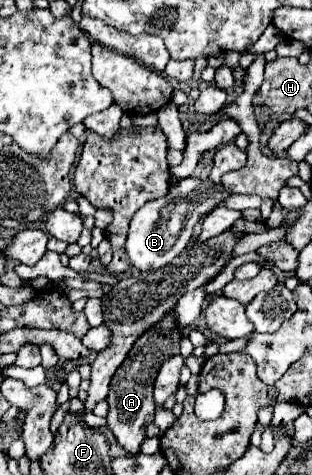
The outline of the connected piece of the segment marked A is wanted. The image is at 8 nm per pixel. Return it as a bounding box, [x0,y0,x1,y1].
[108,312,182,454]

